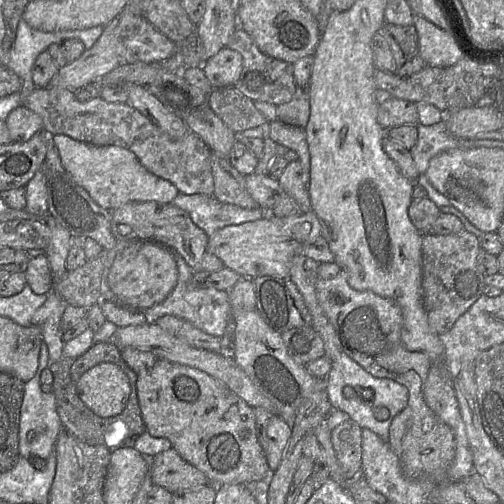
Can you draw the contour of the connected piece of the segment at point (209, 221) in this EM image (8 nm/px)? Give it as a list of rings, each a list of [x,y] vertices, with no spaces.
[[[179,193],[171,202],[186,211],[193,223],[203,230],[208,237],[218,230],[230,226],[252,222],[266,217],[270,209],[245,209],[223,203],[213,195]]]

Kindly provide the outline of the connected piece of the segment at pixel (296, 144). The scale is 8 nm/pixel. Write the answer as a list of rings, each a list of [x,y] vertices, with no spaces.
[[[279,119],[269,122],[269,137],[276,143],[293,149],[303,169],[303,182],[309,192],[310,182],[310,154],[304,128],[286,124]]]

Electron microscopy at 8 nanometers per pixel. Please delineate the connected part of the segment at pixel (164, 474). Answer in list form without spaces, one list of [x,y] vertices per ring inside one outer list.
[[[173,448],[153,457],[151,478],[153,485],[161,486],[171,493],[211,484],[201,471],[183,460]]]

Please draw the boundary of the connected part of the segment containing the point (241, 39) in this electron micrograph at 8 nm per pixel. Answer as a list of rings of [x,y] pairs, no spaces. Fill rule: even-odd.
[[[240,26],[230,36],[226,47],[239,52],[242,56],[241,74],[234,84],[239,92],[253,101],[264,101],[275,105],[280,105],[292,99],[297,88],[293,64],[263,53],[253,38]]]

